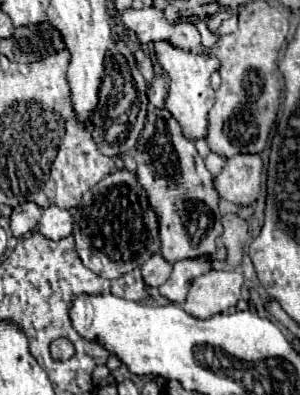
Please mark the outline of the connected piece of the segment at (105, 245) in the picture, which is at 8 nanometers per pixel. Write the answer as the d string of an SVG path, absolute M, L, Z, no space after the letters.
M120 169L104 177L96 187L84 193L78 207L72 211L74 217L74 237L76 237L76 253L82 263L92 269L96 275L104 279L118 279L120 275L142 267L154 253L160 251L160 233L158 233L158 217L148 201L146 189L138 183L136 173L128 169Z

